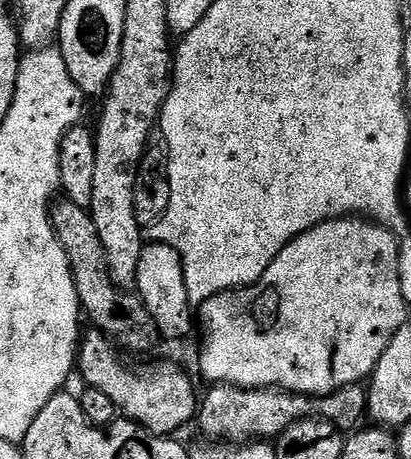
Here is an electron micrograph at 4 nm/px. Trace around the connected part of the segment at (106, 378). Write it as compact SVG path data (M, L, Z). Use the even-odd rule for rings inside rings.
M93 331L84 338L83 344L79 349L79 373L85 376L84 384L91 389L103 391L103 395L108 395L111 403L115 403L122 418L137 422L141 428L149 433L154 433L156 437L168 437L177 435L177 432L185 424L192 422L197 416L199 408L199 392L193 386L193 381L177 365L145 365L139 369L132 369L129 365L121 362L122 354L116 348L109 347L104 353L101 350L101 341L103 337L100 332Z

